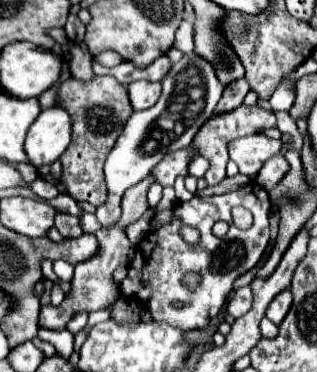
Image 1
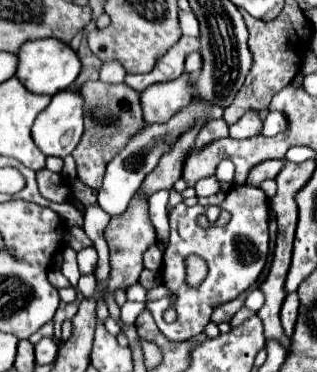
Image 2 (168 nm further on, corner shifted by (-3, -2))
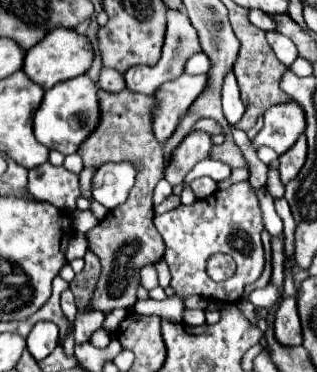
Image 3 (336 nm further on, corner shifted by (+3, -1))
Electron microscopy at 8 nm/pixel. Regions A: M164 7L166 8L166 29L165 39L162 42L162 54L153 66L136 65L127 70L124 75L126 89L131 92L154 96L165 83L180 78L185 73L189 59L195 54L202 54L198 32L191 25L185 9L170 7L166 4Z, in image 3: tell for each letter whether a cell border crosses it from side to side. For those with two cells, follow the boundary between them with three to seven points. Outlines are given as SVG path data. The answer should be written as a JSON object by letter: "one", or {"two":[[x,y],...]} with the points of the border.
{"A":"one"}

